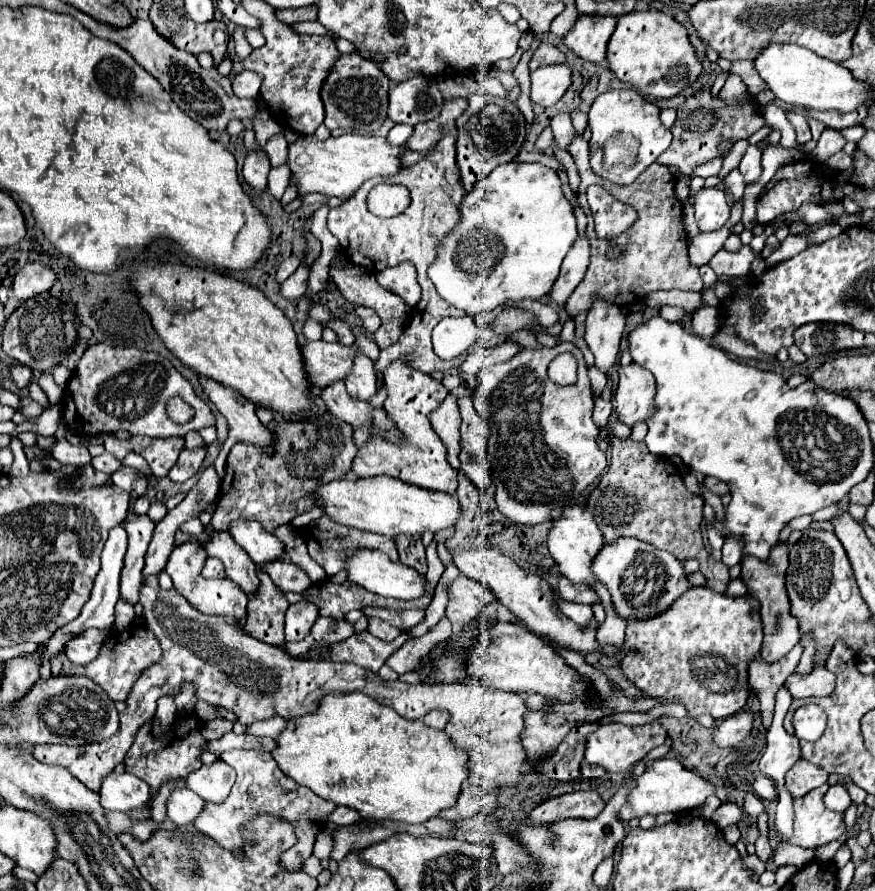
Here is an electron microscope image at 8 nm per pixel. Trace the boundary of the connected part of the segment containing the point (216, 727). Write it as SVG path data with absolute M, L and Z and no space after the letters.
M219 717L219 719L213 719L213 721L205 721L201 725L201 735L203 735L205 741L213 741L213 739L221 739L231 729L233 729L233 723Z

